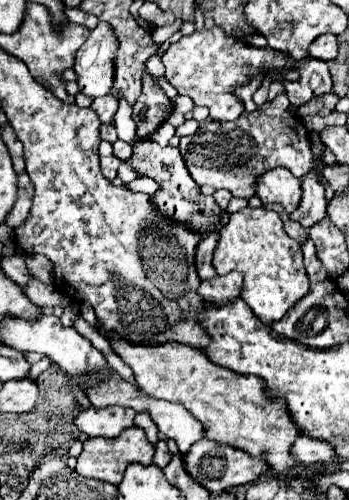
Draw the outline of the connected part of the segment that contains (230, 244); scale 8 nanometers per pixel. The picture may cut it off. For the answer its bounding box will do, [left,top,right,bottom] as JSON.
[214,206,310,326]

